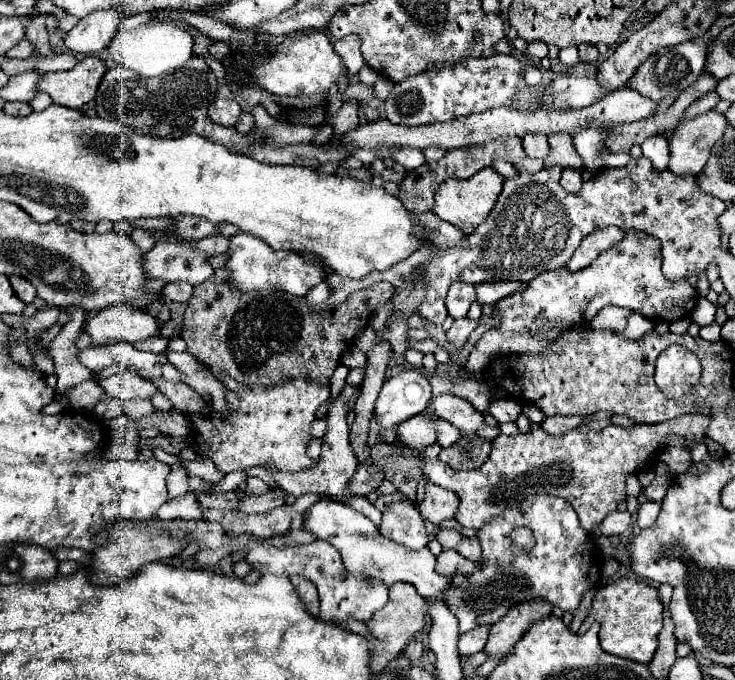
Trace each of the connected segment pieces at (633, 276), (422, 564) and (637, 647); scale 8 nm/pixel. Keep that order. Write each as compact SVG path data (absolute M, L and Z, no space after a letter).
M627 231L625 239L601 253L589 267L569 271L559 267L545 271L533 281L525 283L523 291L497 301L501 325L497 331L505 335L531 333L543 329L545 321L559 321L563 327L587 325L603 307L617 305L639 311L653 321L677 321L689 317L697 305L695 289L685 281L671 281L661 271L661 241L643 231Z
M321 497L317 503L313 503L313 507L309 507L309 511L303 517L303 529L313 533L317 539L333 543L343 557L345 569L355 577L377 579L383 581L387 587L391 587L397 581L405 581L415 585L417 593L423 599L439 597L451 583L449 575L439 575L435 571L437 559L427 547L423 547L421 551L409 551L407 547L389 541L379 533L377 525L373 525L363 513L331 497Z
M617 579L601 587L593 599L591 615L599 621L599 643L607 653L625 657L637 663L649 663L657 651L657 635L663 627L663 603L657 589L635 579Z

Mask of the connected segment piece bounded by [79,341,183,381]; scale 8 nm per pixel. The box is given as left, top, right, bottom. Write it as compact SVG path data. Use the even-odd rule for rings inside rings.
M113 343L113 345L95 345L91 349L79 351L81 363L91 369L105 369L111 365L123 365L125 369L145 377L145 379L167 379L183 381L181 373L169 363L165 353L147 353L137 351L131 343Z

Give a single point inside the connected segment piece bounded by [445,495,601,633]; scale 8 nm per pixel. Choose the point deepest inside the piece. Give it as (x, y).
(564, 564)

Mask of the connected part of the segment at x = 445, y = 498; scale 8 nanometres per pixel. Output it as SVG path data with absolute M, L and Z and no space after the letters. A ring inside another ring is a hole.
M435 483L425 485L425 497L417 505L423 519L431 521L433 525L439 525L443 519L451 519L459 507L459 497L453 495L453 491L443 489Z

